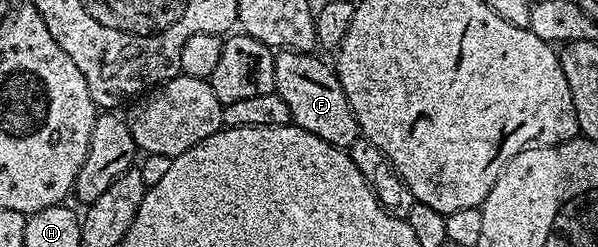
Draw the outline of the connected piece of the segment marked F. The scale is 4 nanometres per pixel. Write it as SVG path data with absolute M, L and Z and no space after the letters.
M279 50L275 52L275 91L289 106L291 119L299 128L317 134L334 148L350 149L353 141L360 139L359 123L341 90L341 82L330 63L318 60L318 55L310 52L292 52Z

